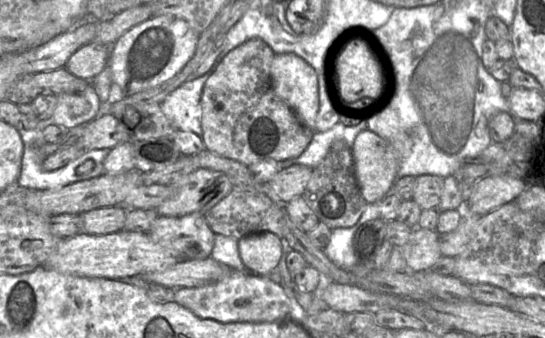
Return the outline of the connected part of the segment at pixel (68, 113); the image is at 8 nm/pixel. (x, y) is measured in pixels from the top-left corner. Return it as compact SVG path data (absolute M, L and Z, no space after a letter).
M92 84L76 93L57 94L50 123L69 130L87 124L100 115L100 98Z

